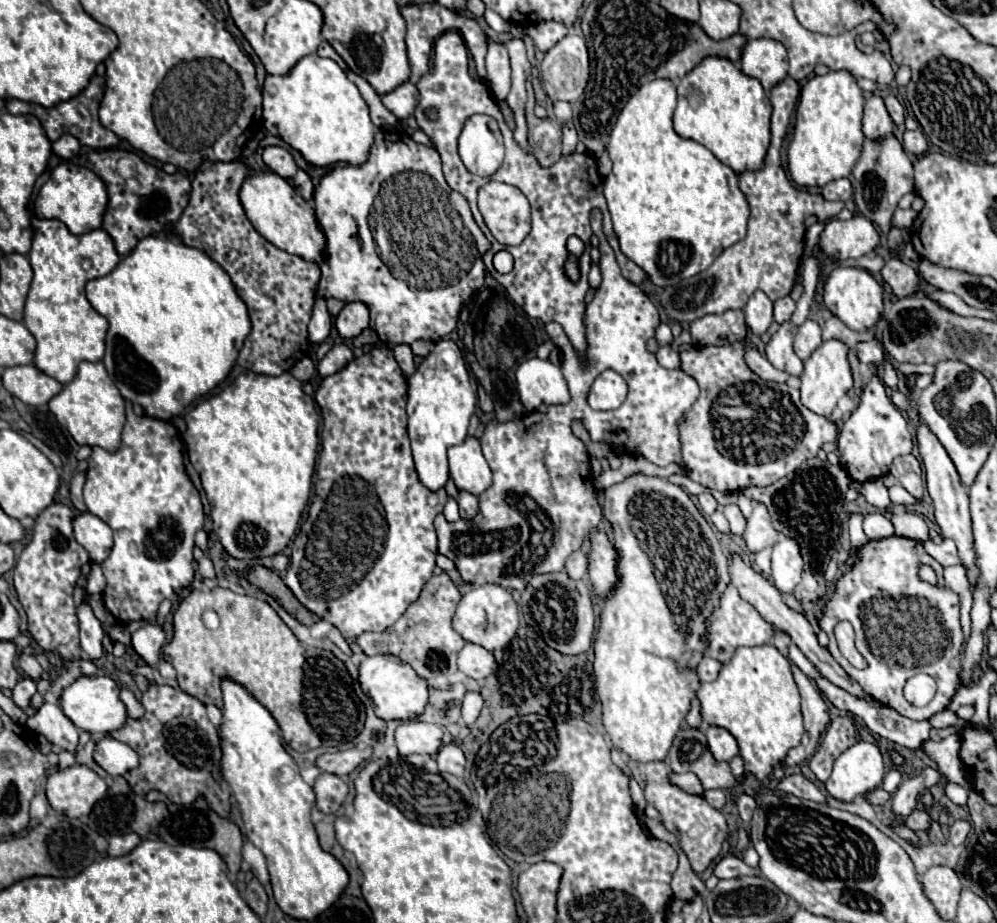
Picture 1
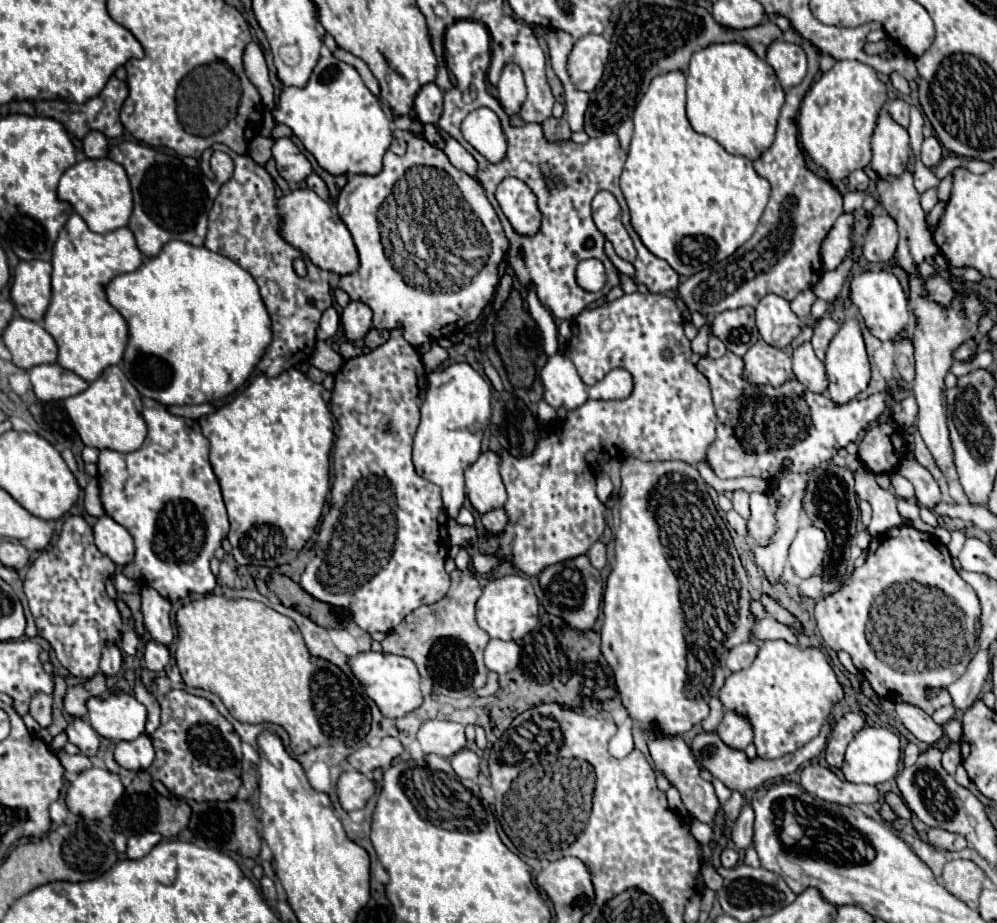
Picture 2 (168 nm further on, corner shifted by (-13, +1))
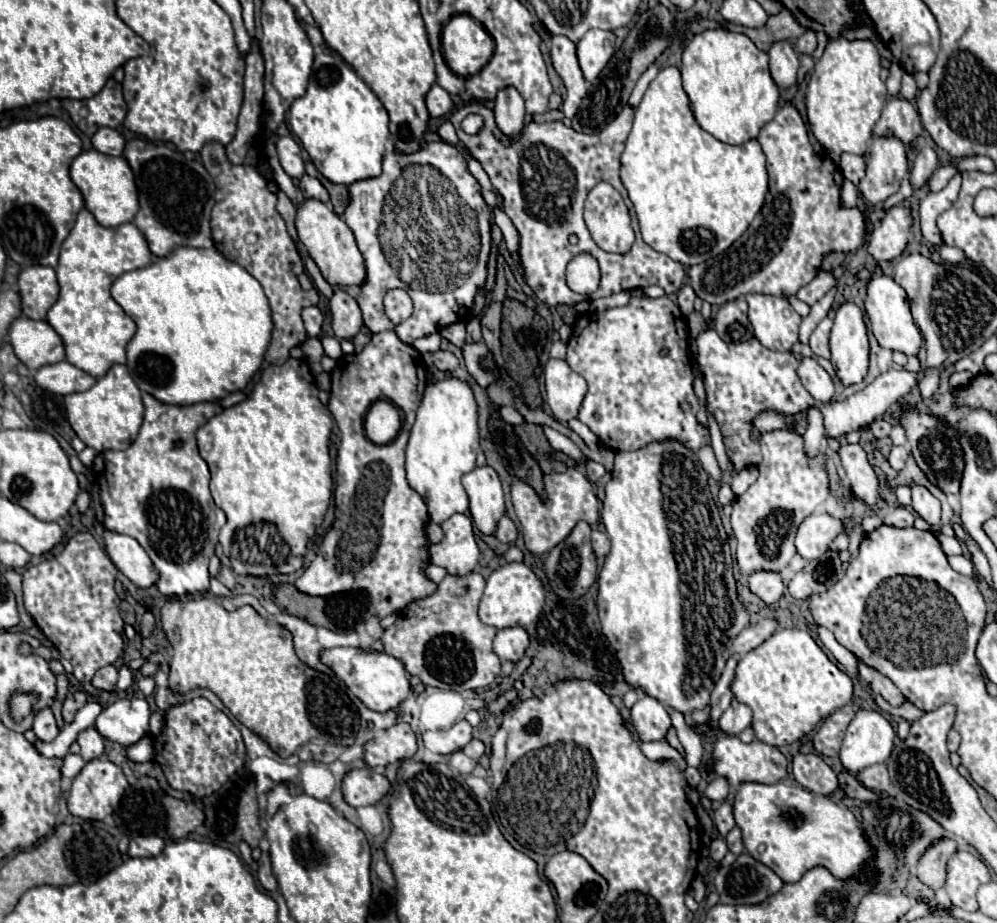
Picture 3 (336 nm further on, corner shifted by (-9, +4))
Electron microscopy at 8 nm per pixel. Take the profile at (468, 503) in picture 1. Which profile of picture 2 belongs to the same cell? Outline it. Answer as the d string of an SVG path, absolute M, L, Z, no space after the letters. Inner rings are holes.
M492 509L492 511L488 511L488 513L482 513L480 515L480 521L482 521L482 525L490 531L490 533L498 533L498 531L502 531L504 529L504 525L506 525L506 513L504 513L504 509Z

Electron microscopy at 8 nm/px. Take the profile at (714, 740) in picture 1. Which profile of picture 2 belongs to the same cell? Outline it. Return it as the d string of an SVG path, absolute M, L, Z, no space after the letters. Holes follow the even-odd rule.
M732 711L724 713L724 719L718 725L716 733L720 735L720 739L728 747L738 749L738 751L744 751L752 743L752 727L748 725L748 719L740 717L740 715L732 713Z

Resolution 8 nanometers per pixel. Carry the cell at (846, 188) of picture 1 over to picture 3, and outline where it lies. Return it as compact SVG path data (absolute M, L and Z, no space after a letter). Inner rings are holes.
M844 152L844 154L840 156L840 170L842 170L842 174L844 174L846 180L852 180L854 184L858 184L858 182L864 178L864 174L866 174L864 156Z

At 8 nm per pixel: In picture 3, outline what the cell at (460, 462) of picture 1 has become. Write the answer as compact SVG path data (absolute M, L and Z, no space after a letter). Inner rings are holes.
M490 466L474 468L462 478L470 498L470 516L478 530L494 536L498 520L504 516L504 492L498 474Z

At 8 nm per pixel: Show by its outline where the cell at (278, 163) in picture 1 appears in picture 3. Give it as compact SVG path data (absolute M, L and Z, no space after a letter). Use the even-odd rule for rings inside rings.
M282 136L276 142L276 150L278 150L278 158L282 168L286 170L286 174L290 178L302 178L304 176L304 162L300 156L300 146L292 136Z

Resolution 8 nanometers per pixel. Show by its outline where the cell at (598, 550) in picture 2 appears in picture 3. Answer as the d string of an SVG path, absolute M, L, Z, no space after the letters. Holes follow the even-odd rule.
M594 530L592 532L592 548L594 548L596 556L606 556L608 550L610 550L608 536L604 532L600 532L600 530Z

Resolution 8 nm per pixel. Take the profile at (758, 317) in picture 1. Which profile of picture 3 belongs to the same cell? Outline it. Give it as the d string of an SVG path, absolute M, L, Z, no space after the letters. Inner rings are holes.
M746 294L746 302L750 304L748 308L748 318L752 322L752 328L754 328L754 336L768 348L768 350L774 350L774 352L788 352L792 350L792 346L798 342L798 326L802 322L800 314L790 306L790 302L784 298L784 296L766 296L766 294Z

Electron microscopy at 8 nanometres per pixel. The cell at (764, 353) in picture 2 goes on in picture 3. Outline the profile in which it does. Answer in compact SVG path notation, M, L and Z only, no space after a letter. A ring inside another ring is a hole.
M714 328L700 332L696 346L696 362L702 370L706 388L706 414L714 416L720 426L732 468L738 472L750 464L758 464L762 454L758 440L752 438L754 418L768 410L780 412L784 416L796 416L814 402L796 374L800 362L792 352L772 352L764 348L756 338L738 344L726 344Z

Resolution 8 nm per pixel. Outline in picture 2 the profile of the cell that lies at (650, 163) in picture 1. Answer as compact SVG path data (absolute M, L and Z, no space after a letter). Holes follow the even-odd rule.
M682 71L656 77L636 105L632 119L634 135L620 189L630 209L632 227L646 249L668 261L680 277L692 277L730 257L752 237L768 203L768 181L758 177L752 161L726 153L714 139L690 127L686 119L686 75ZM700 235L702 255L682 251L684 237L700 239Z

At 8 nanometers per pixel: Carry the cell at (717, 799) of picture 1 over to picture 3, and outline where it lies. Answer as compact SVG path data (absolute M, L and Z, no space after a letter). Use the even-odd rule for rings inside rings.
M724 802L716 812L714 812L714 824L722 836L726 836L734 828L734 816L732 816L732 806Z

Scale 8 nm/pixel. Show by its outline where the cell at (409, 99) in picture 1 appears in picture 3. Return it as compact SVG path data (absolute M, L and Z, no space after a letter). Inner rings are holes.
M434 84L426 96L426 106L428 106L432 118L440 118L440 116L446 116L454 104L452 104L450 94L444 88L440 88L438 84Z

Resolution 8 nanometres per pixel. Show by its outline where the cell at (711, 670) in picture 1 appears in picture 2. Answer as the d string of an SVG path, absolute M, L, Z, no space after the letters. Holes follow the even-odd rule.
M742 643L742 645L734 647L726 659L726 669L728 671L740 671L740 669L750 667L756 653L758 653L758 647L754 643Z

